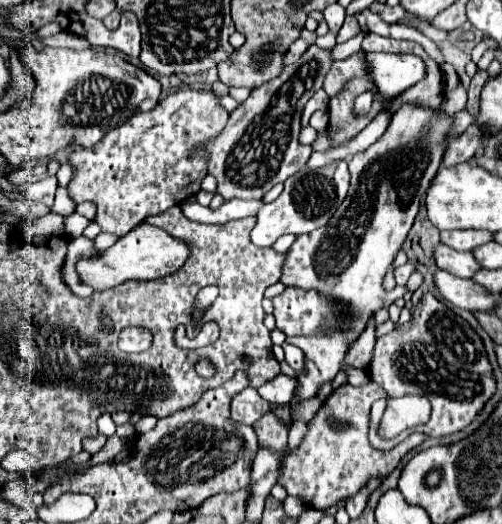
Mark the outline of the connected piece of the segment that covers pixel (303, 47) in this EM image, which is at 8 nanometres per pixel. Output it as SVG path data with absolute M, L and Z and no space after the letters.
M297 39L297 41L289 47L289 53L285 53L285 65L295 63L295 61L297 61L305 51L307 51L307 47L309 47L309 43L307 43L307 41Z

